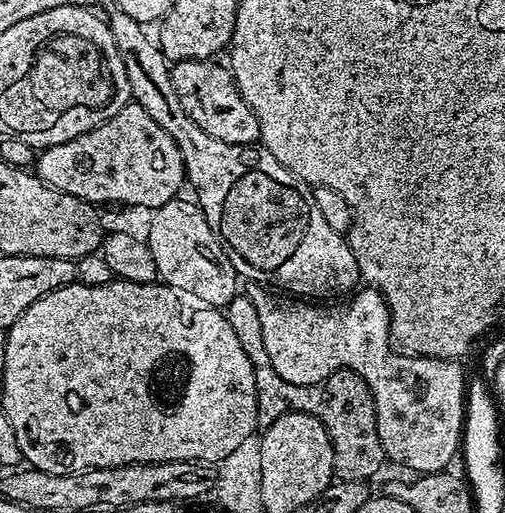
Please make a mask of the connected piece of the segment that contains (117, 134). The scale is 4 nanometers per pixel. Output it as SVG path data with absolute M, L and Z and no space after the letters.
M130 102L114 118L102 122L94 130L74 138L70 142L62 142L58 146L43 149L35 157L35 175L46 181L52 188L62 190L79 200L87 200L93 206L100 204L137 204L140 208L155 210L166 202L177 199L180 187L185 187L186 173L184 159L170 134L142 110L142 106Z

